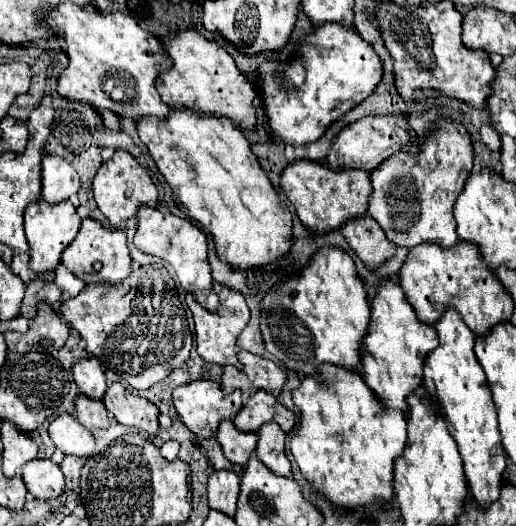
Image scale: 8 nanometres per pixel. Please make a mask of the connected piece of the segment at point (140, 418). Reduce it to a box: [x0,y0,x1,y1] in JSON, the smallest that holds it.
[104,397,158,435]

